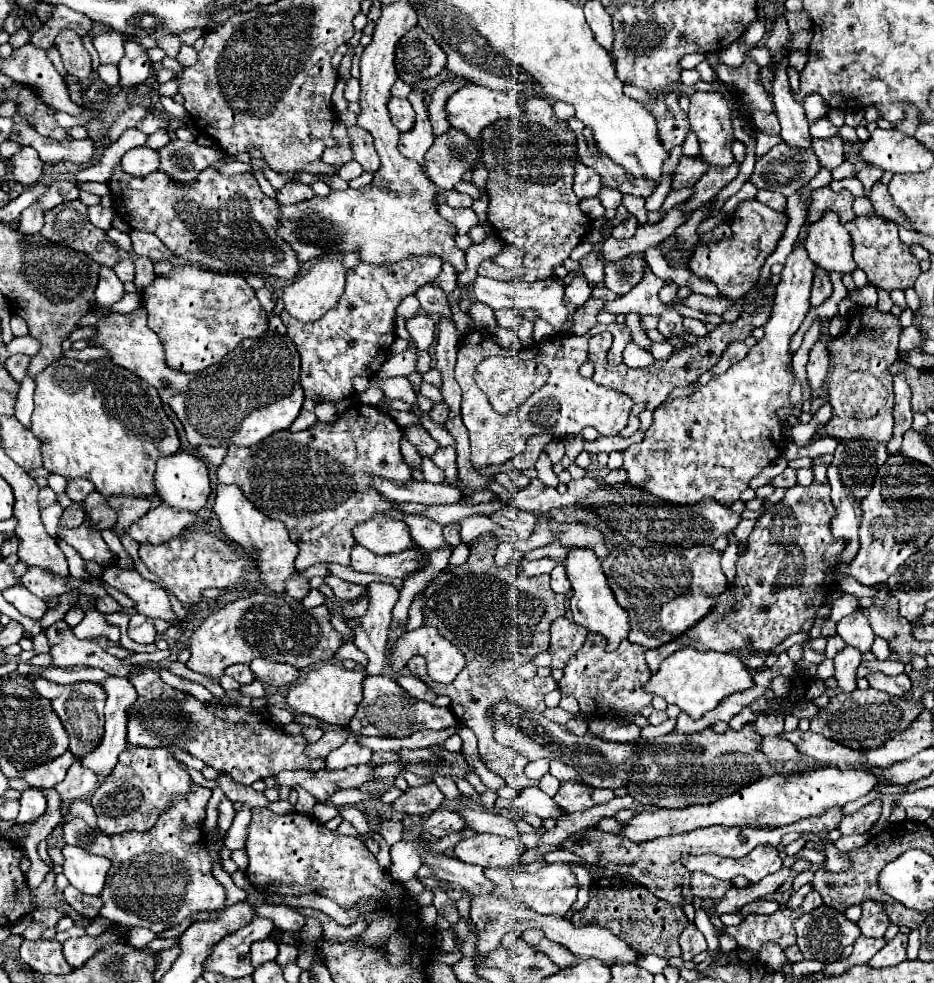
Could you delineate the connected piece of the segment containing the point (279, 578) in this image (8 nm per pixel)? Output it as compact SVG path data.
M218 485L214 511L216 511L218 519L220 519L220 527L222 527L224 535L234 545L238 545L244 551L256 551L258 553L256 569L258 569L258 575L260 575L264 587L274 591L274 593L284 593L284 581L288 579L288 575L292 575L296 571L294 569L294 559L298 555L298 547L290 541L284 523L268 519L264 513L260 513L242 495L242 491L238 487L234 487L234 485Z

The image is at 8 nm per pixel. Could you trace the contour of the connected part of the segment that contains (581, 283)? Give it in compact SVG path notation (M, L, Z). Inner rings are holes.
M574 277L570 281L570 285L566 285L566 291L564 291L564 305L572 303L574 307L580 307L584 305L588 299L590 299L592 291L590 291L590 285L584 277Z

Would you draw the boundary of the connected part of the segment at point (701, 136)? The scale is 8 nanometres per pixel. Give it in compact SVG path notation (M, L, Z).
M694 93L690 97L690 125L700 143L700 157L710 167L732 165L732 123L726 99L720 93Z

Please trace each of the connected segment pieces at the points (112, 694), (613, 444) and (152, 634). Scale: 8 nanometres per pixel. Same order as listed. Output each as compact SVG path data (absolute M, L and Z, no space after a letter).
M108 675L108 677L102 681L102 687L104 687L104 691L106 691L106 695L108 695L108 699L106 699L106 727L104 727L106 731L104 731L104 735L102 735L100 745L98 745L94 751L90 751L88 755L82 757L84 767L92 769L100 779L104 779L104 777L108 777L108 775L112 773L114 765L118 763L118 755L126 749L128 711L130 711L132 703L136 701L136 689L134 689L134 685L132 685L126 677L112 677L112 675Z
M638 429L632 437L598 437L596 441L586 441L584 449L594 455L594 453L612 453L612 451L626 451L630 445L640 443L644 439L644 429Z
M134 613L130 617L130 625L128 625L128 635L130 639L134 639L136 643L142 645L150 645L156 641L156 629L154 629L154 621L150 617L144 617L140 613Z

